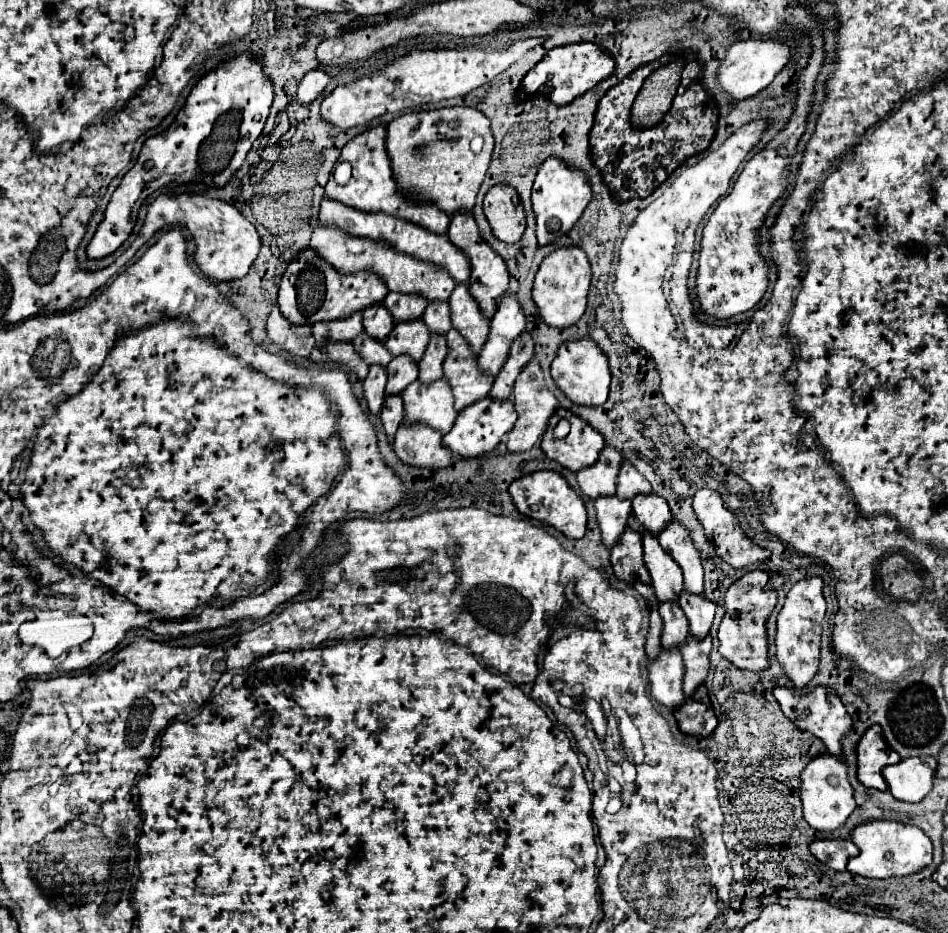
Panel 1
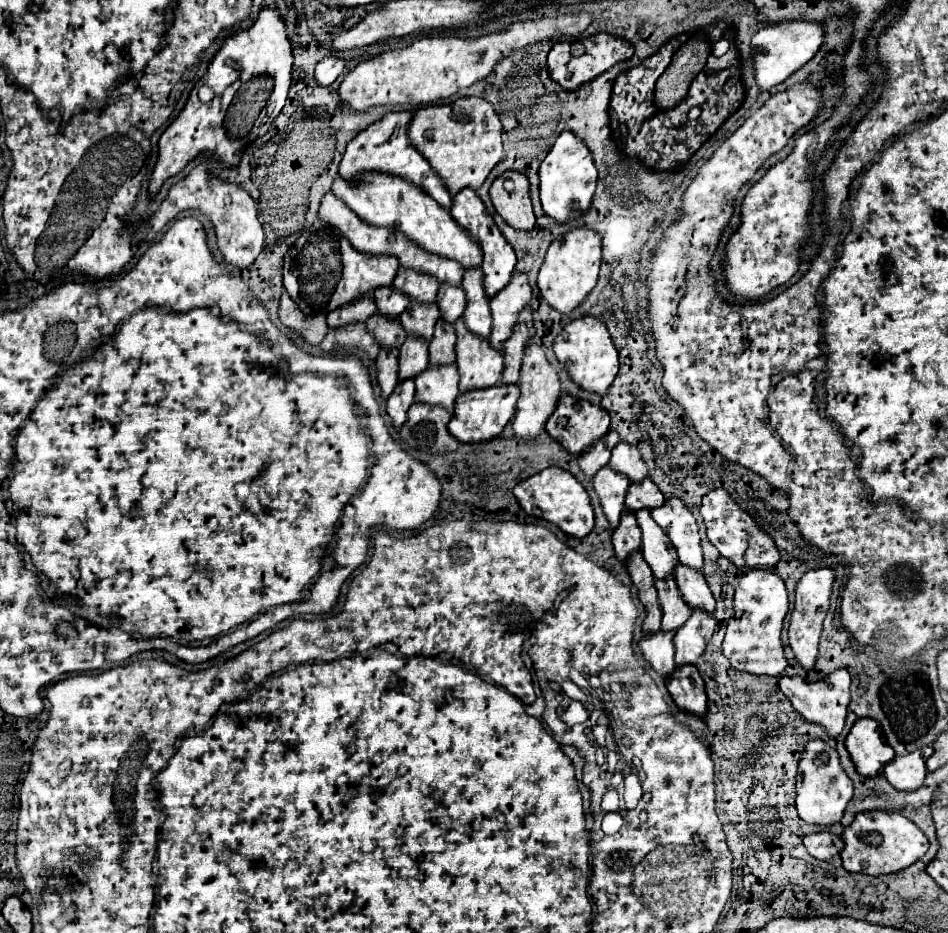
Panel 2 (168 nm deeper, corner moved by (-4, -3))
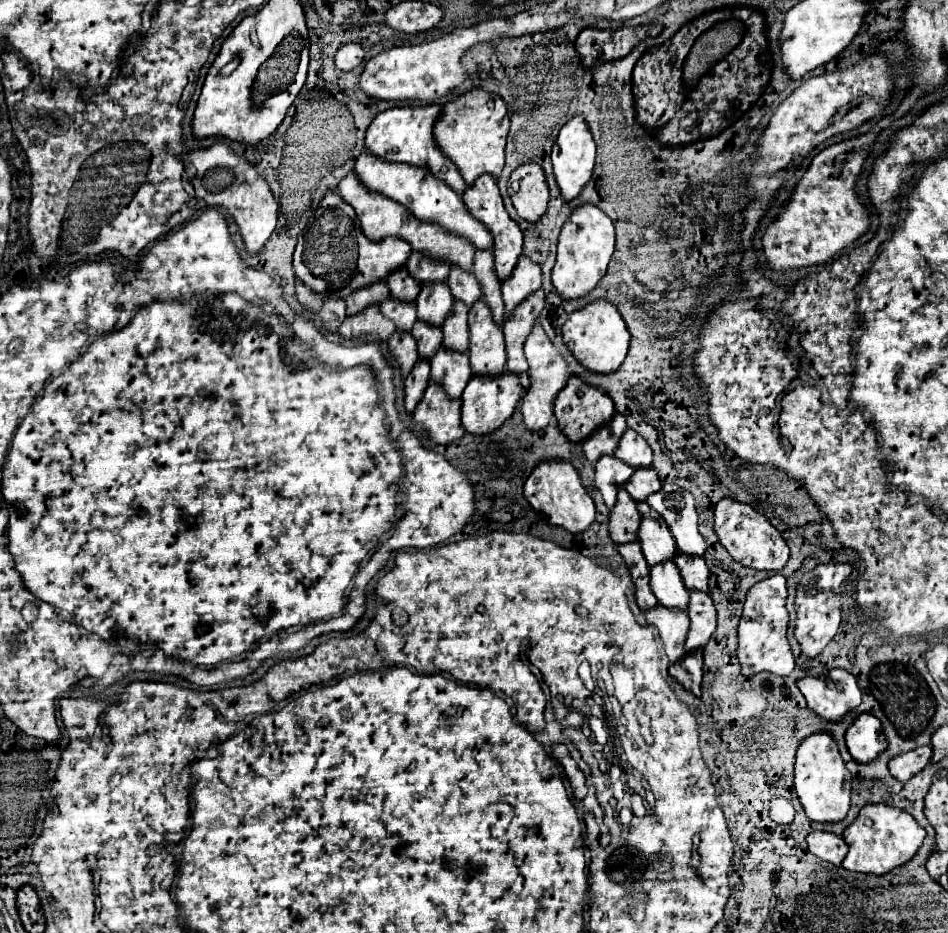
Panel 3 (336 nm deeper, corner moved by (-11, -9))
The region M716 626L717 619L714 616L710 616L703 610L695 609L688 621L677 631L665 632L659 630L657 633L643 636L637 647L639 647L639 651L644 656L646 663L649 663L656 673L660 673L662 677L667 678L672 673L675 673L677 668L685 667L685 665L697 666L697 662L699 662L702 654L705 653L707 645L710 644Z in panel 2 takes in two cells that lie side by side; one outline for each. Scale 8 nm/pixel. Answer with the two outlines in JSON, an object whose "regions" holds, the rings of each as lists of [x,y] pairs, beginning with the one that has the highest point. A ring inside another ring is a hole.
{"regions":[[[[693,610],[688,621],[675,631],[673,645],[675,646],[675,663],[677,668],[685,665],[697,666],[702,654],[712,639],[717,619],[703,610]]],[[[659,630],[649,636],[643,636],[637,646],[646,663],[649,663],[656,673],[660,673],[665,678],[670,677],[677,669],[674,636],[675,632]]]]}

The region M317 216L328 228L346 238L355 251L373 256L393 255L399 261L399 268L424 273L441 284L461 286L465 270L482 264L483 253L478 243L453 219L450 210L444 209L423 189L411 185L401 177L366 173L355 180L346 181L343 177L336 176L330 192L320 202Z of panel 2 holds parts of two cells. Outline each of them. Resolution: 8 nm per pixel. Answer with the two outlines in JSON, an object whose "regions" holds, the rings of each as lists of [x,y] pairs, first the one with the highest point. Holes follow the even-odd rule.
{"regions":[[[[366,173],[355,180],[346,181],[343,177],[336,176],[330,193],[335,194],[335,197],[343,201],[348,209],[368,225],[394,229],[421,249],[452,259],[465,270],[482,264],[483,253],[478,243],[453,219],[450,210],[444,209],[423,189],[411,185],[401,177],[385,173]]],[[[329,192],[324,195],[322,202],[320,202],[317,216],[319,220],[325,222],[328,228],[335,230],[335,233],[339,233],[340,236],[346,238],[351,247],[359,253],[373,256],[393,255],[399,261],[399,268],[424,273],[427,276],[434,277],[441,284],[447,283],[452,286],[461,286],[465,269],[460,263],[421,249],[412,240],[408,240],[407,237],[404,237],[404,235],[394,229],[374,227],[364,223],[357,217],[356,213],[353,213],[352,210],[348,209],[348,206],[344,205],[343,201],[335,197],[335,194]]]]}

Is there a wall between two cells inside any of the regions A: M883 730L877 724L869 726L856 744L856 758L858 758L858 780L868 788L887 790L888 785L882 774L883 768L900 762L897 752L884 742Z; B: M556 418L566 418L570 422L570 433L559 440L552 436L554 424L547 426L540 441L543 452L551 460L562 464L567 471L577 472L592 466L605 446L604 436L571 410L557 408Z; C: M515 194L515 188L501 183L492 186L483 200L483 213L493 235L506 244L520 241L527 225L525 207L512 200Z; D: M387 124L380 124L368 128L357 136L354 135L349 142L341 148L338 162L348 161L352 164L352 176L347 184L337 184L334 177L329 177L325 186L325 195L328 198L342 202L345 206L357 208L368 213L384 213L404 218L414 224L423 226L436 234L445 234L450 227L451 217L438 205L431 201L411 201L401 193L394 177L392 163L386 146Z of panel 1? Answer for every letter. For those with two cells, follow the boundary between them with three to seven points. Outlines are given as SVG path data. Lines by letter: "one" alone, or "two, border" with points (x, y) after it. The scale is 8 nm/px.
A: one
B: one
C: one
D: one

